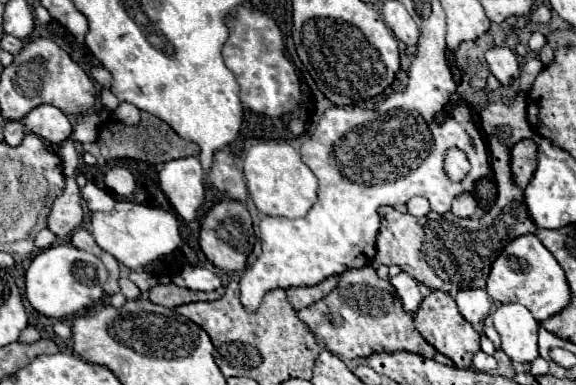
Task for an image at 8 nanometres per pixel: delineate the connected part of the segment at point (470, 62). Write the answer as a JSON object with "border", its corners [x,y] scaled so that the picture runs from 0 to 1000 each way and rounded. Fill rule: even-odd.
{"border":[[[840,86],[826,106],[809,106],[795,122],[792,143],[792,174],[802,190],[802,205],[813,210],[819,226],[840,226],[847,200],[847,169],[840,158],[840,132],[858,117],[854,91]]]}

